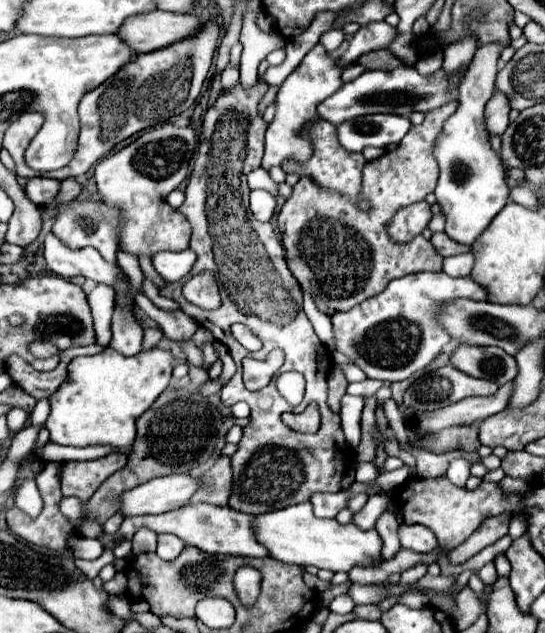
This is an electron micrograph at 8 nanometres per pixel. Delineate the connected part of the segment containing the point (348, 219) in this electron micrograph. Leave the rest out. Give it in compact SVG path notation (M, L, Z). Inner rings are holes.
M455 99L439 109L429 111L421 125L411 127L397 149L387 151L379 159L365 165L363 197L371 201L371 211L367 213L359 211L359 207L353 201L347 201L347 197L315 189L315 183L307 177L301 177L293 185L293 193L281 207L277 223L283 229L281 241L287 251L287 265L301 289L313 297L319 309L323 301L323 305L331 311L349 311L361 301L381 293L387 283L397 277L419 271L441 271L443 257L427 239L413 239L407 245L397 245L387 235L387 223L399 207L423 201L427 193L435 191L439 177L439 165L433 157L435 143L443 131L443 123L457 111L457 105L459 101ZM305 239L313 239L313 249L317 249L315 255L299 247ZM323 241L325 247L329 245L327 251L323 251ZM357 273L363 273L361 279ZM349 283L355 285L351 293L345 289Z

